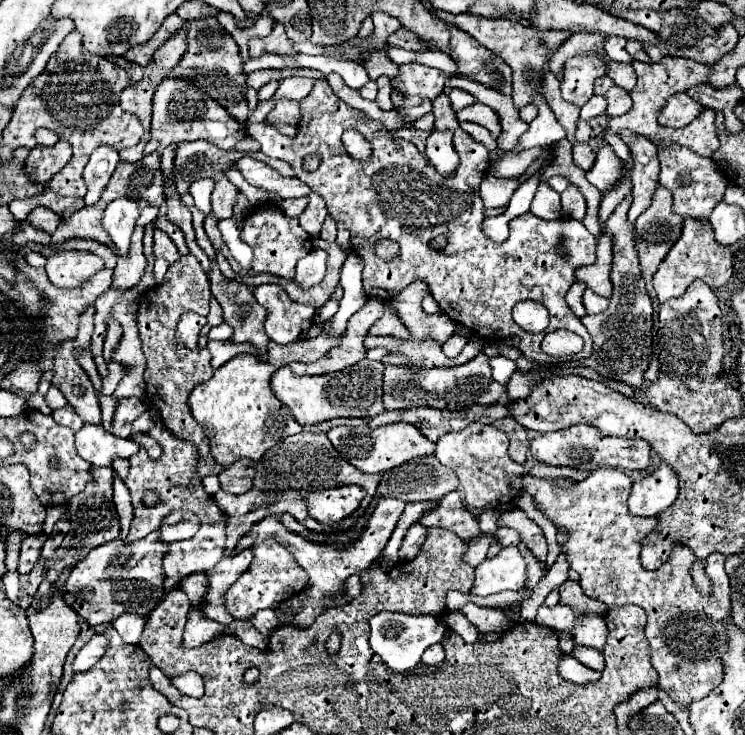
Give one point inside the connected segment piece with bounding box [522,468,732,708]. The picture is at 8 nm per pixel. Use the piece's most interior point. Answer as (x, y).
(688, 632)

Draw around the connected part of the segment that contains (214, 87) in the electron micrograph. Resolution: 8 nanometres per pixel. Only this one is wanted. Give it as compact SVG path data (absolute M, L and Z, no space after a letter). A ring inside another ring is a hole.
M204 16L192 20L188 26L188 50L182 60L168 72L168 78L194 80L200 88L208 92L216 102L220 102L236 120L246 122L246 78L242 74L242 58L232 36L218 24L214 16Z

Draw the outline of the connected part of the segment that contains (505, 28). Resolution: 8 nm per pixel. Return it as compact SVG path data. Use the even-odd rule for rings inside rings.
M432 8L432 14L438 16L440 20L444 20L446 24L452 24L452 26L472 34L480 44L484 44L486 48L490 48L492 52L496 52L498 56L502 56L508 62L508 66L514 72L512 102L516 108L530 104L530 94L540 84L540 76L544 72L544 64L548 62L550 52L572 36L570 32L562 32L562 30L540 30L534 26L524 26L524 24L512 22L508 18L480 18L474 14L450 14L444 10L434 10L434 8Z

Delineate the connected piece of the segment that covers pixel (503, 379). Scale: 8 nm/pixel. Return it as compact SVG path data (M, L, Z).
M499 355L497 357L491 358L489 360L489 364L492 370L492 377L494 378L494 380L506 386L516 369L515 362Z

